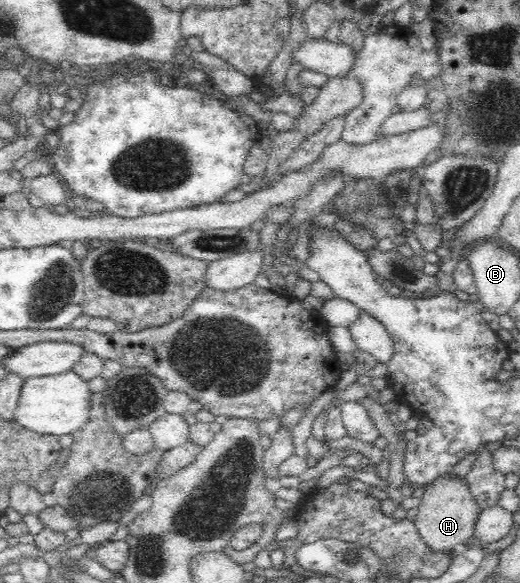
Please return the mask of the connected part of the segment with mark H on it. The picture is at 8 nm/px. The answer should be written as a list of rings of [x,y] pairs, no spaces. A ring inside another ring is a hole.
[[[450,474],[441,477],[420,497],[418,514],[414,520],[418,533],[431,551],[455,553],[469,538],[474,536],[474,528],[480,515],[481,507],[471,495],[465,479],[450,479]]]

